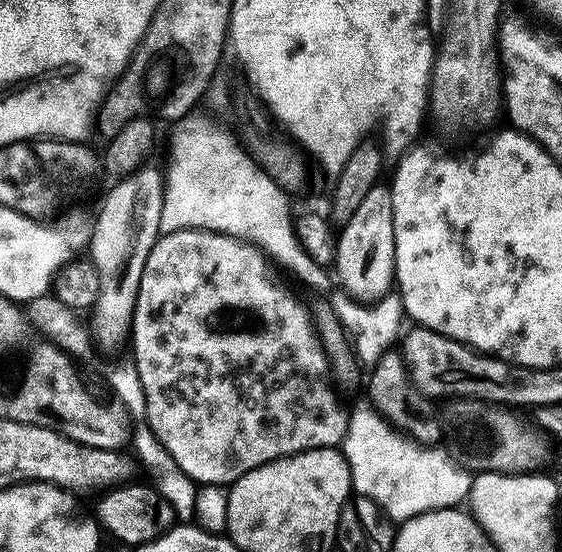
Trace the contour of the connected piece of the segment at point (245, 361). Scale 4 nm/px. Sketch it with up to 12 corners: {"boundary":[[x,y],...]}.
{"boundary":[[262,248],[141,260],[146,422],[198,485],[338,447],[347,412]]}

